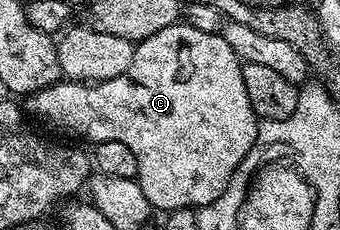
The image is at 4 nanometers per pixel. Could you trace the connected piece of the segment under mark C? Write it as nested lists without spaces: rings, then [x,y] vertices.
[[[187,21],[158,29],[158,33],[135,44],[126,73],[101,83],[77,86],[76,103],[72,103],[72,90],[73,84],[68,81],[43,87],[27,96],[27,110],[72,135],[92,139],[93,144],[122,141],[138,157],[136,179],[142,193],[146,193],[146,201],[160,213],[183,207],[199,209],[212,203],[256,143],[258,116],[250,105],[250,97],[246,97],[242,60],[230,49],[223,34],[202,33],[202,29],[194,29]]]

